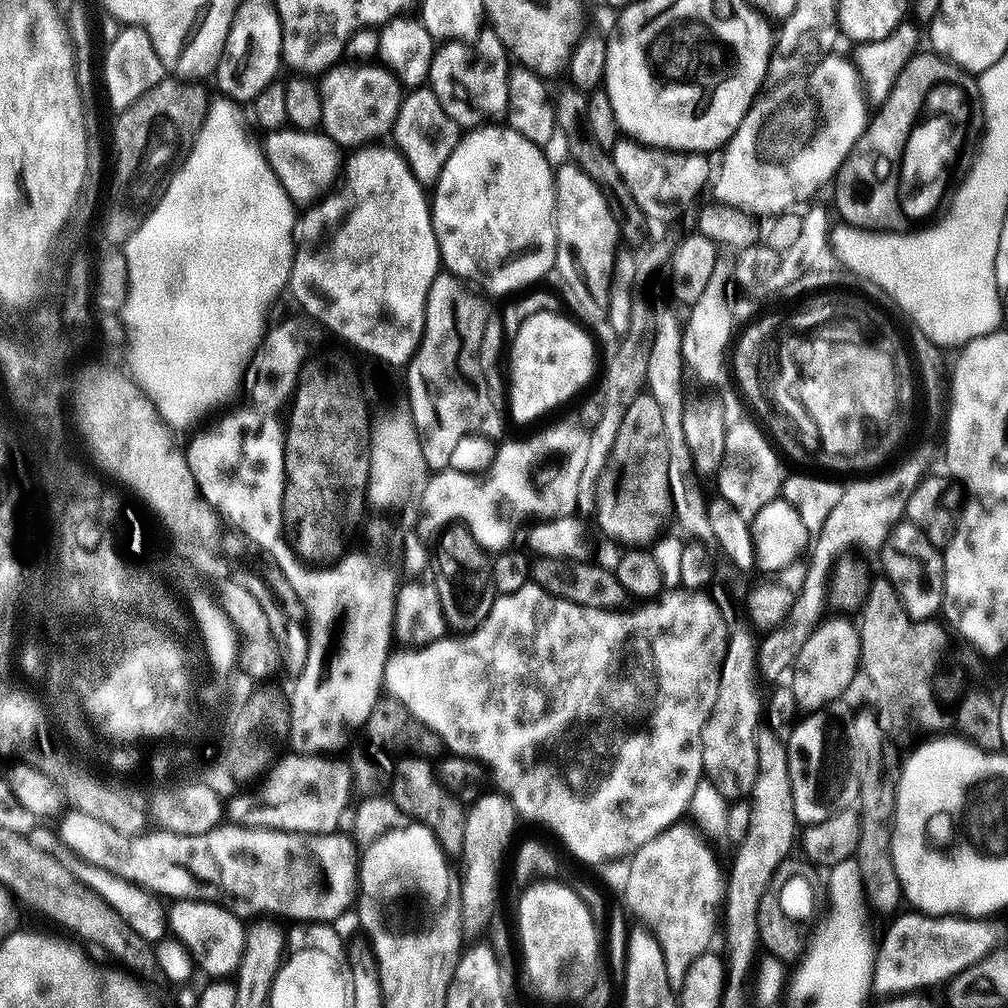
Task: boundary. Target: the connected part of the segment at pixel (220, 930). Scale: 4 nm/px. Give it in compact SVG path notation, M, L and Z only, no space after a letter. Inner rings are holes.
M178 900L171 907L166 912L167 931L192 957L193 965L199 971L201 968L208 978L231 977L242 958L245 921L230 909L220 904L209 904L207 900Z

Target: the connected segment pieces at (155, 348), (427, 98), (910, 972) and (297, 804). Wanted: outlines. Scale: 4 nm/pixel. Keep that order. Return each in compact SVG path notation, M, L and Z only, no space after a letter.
M219 98L220 100L213 99L208 106L208 116L204 119L204 125L202 130L198 134L198 138L194 142L194 146L190 150L190 154L186 157L183 164L176 169L176 173L172 176L172 181L168 183L168 189L162 194L163 203L160 204L160 208L156 209L155 215L152 216L151 220L144 225L144 228L140 229L139 235L136 235L136 239L128 244L124 244L124 257L126 258L126 266L128 267L128 277L132 279L132 296L131 300L128 300L127 307L127 319L130 328L135 329L135 345L134 345L134 355L132 355L132 368L135 369L136 377L139 377L140 384L147 388L148 392L155 397L156 401L159 401L158 414L161 418L167 422L168 427L173 430L181 430L180 428L188 428L191 424L196 424L200 420L200 416L207 414L211 408L216 408L219 404L224 403L226 400L230 399L232 394L241 386L244 379L245 372L248 371L248 363L252 361L252 355L256 353L257 348L260 346L260 341L263 340L266 331L266 323L264 324L264 319L268 316L268 307L272 304L272 299L279 294L280 288L282 289L288 283L288 275L292 272L292 254L294 251L294 241L292 235L296 229L296 221L298 219L298 208L297 205L293 204L292 199L286 194L286 190L278 182L278 178L274 174L274 170L270 170L270 166L266 158L264 157L261 145L256 144L254 141L248 137L248 124L244 121L244 116L240 113L241 105L235 100L229 98Z
M421 86L411 89L400 103L390 140L406 158L414 178L418 178L420 184L432 186L442 174L442 166L446 166L450 154L454 154L454 146L458 146L461 135L460 125L446 114L446 110L442 110L442 102L438 102L432 87Z
M915 910L899 916L878 940L871 991L880 998L916 994L935 984L943 985L1005 943L1004 928L996 918L926 916Z
M287 754L276 762L259 781L260 796L236 796L227 801L226 816L231 823L245 828L273 828L283 832L303 832L310 836L321 836L337 831L341 827L340 819L348 808L348 799L354 796L354 773L340 758L322 756L301 756Z

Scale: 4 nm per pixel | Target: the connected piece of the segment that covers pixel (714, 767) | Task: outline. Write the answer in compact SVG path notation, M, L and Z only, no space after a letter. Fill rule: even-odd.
M715 593L714 599L727 622L728 640L720 667L717 701L710 718L706 718L706 726L702 726L702 766L704 776L725 799L737 800L751 793L757 777L757 734L764 718L764 700L758 692L756 671L758 640L745 619L736 619L736 610L724 593Z

